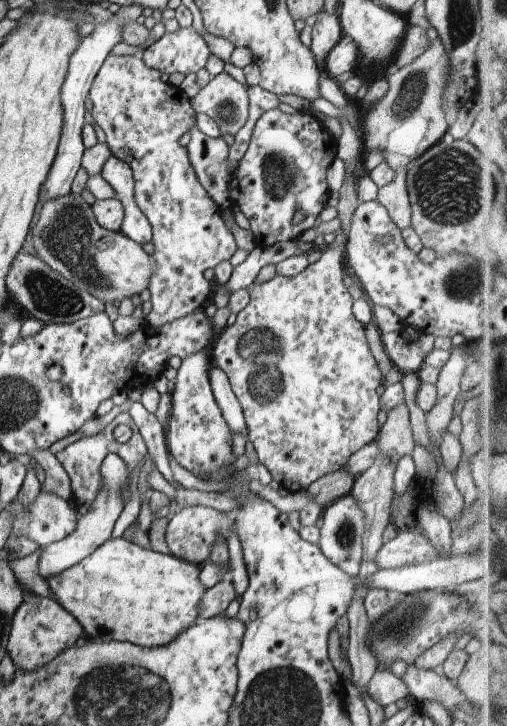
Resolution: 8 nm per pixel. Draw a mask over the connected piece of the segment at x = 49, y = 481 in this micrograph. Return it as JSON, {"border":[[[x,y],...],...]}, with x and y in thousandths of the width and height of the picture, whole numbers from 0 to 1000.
{"border":[[[97,618],[71,620],[67,625],[59,625],[71,634],[71,638],[83,642],[89,650],[87,667],[81,675],[95,678],[95,680],[110,680],[130,690],[138,690],[144,683],[138,657],[130,653],[126,645],[108,625]]]}

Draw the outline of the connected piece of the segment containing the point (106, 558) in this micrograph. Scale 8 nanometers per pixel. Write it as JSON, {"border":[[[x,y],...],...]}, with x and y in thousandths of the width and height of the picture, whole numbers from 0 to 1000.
{"border":[[[217,740],[170,769],[95,798],[103,824],[138,843],[162,864],[168,877],[193,884],[252,883],[284,891],[335,887],[339,882],[389,857],[391,826],[406,815],[394,802],[396,778],[371,774],[347,764],[284,755],[250,741]]]}

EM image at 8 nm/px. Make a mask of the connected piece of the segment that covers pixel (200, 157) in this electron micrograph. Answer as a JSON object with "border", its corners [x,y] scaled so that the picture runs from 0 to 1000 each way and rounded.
{"border":[[[391,172],[379,174],[367,207],[402,262],[438,289],[454,289],[460,280],[450,253],[458,240],[450,234],[452,202],[442,190],[406,187]]]}

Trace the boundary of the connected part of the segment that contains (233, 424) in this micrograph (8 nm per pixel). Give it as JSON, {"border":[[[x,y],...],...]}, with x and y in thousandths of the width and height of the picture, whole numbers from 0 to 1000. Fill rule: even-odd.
{"border":[[[418,501],[414,510],[410,510],[410,521],[422,551],[434,562],[446,584],[454,587],[458,598],[489,601],[489,588],[450,517],[432,504]]]}

